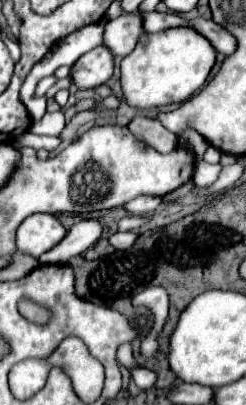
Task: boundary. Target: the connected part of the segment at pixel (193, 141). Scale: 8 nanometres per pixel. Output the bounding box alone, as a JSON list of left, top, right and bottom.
[179,132,207,160]

